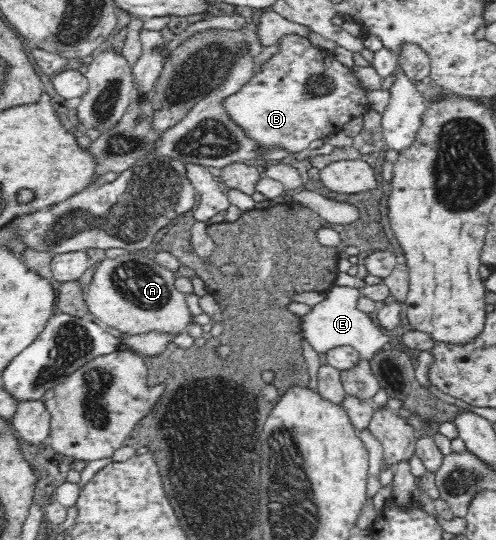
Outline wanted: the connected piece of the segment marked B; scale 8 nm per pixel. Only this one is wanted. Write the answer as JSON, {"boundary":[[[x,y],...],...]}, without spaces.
{"boundary":[[[286,34],[277,42],[277,46],[278,52],[261,65],[260,72],[251,76],[239,91],[221,100],[229,118],[245,131],[247,139],[255,141],[254,146],[258,148],[257,163],[271,150],[299,153],[309,148],[313,140],[337,134],[349,120],[361,117],[369,109],[366,88],[355,77],[352,69],[337,62],[332,53],[315,48],[307,37],[299,34]]]}

